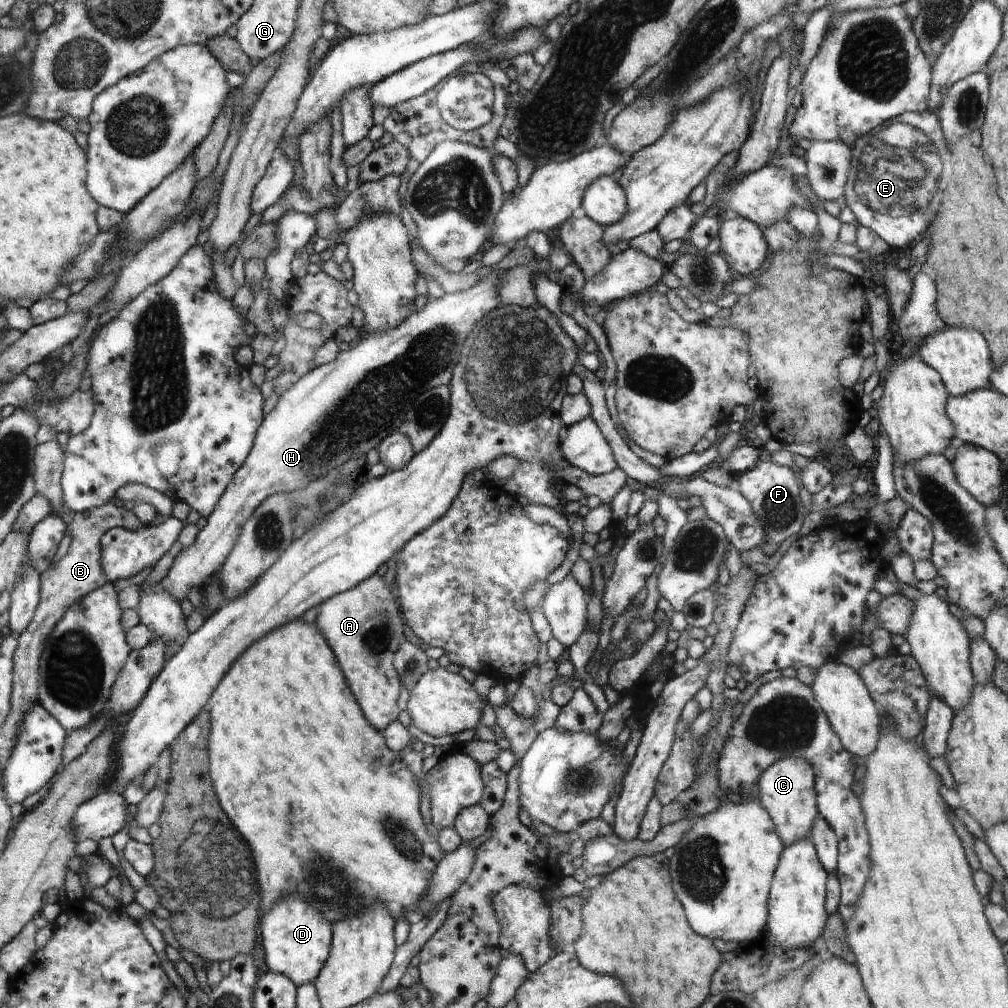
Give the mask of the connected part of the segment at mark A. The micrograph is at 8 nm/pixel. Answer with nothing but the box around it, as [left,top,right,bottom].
[314,572,404,732]

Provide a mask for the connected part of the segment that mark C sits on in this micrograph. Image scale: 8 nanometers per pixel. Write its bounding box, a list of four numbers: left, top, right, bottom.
[755,757,820,846]

